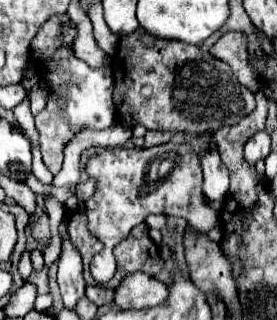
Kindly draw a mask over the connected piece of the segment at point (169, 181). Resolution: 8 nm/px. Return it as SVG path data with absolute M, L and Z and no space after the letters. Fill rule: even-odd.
M201 134L185 144L167 142L153 148L111 148L89 158L87 172L97 178L97 190L87 200L85 214L89 218L89 230L104 244L104 249L90 264L91 275L99 284L107 283L115 274L113 244L125 240L131 228L145 222L149 214L183 218L199 232L209 232L217 226L217 212L205 204L201 192L201 156L215 148L213 136Z

